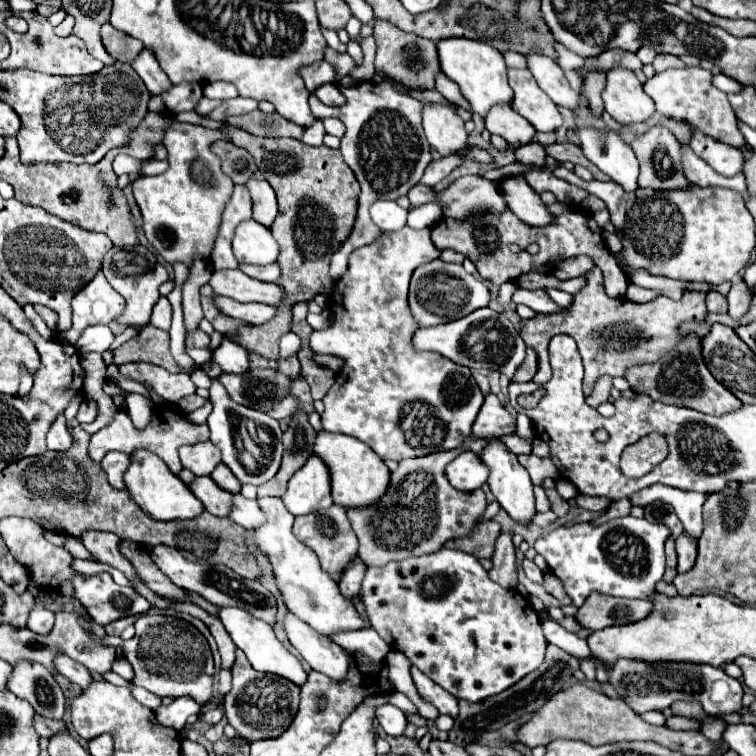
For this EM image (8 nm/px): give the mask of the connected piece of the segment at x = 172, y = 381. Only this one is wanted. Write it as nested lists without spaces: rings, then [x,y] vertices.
[[[120,364],[118,366],[120,374],[126,378],[132,378],[140,384],[148,384],[160,398],[168,400],[168,402],[178,402],[184,396],[190,396],[196,392],[194,382],[190,380],[190,374],[172,374],[160,366],[154,364]]]

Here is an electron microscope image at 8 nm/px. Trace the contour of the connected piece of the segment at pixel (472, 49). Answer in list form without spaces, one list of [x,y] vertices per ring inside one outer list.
[[[448,38],[436,42],[438,46],[438,56],[440,56],[440,66],[442,72],[460,86],[464,98],[472,104],[472,110],[478,112],[480,116],[486,116],[492,106],[496,104],[508,104],[512,106],[512,88],[508,84],[506,76],[506,62],[504,56],[498,50],[492,50],[486,42],[478,40],[468,40],[468,38]]]

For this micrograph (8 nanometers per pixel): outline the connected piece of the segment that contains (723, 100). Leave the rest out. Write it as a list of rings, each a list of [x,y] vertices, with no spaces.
[[[700,66],[684,68],[684,70],[668,68],[646,80],[646,94],[656,102],[656,110],[660,114],[664,114],[672,120],[682,120],[690,126],[690,130],[700,130],[718,142],[740,148],[744,154],[744,162],[748,162],[752,158],[754,150],[744,140],[744,134],[738,128],[738,118],[736,118],[726,94],[720,92],[712,84],[712,78],[714,78],[714,74]]]

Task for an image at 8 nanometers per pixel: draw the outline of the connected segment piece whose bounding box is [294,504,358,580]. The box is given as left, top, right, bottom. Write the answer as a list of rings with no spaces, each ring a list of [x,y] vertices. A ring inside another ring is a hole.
[[[332,504],[326,510],[318,510],[316,514],[306,514],[306,516],[298,516],[294,522],[294,534],[306,544],[310,546],[318,558],[322,568],[334,578],[338,580],[338,574],[346,568],[346,564],[356,556],[358,552],[358,542],[356,542],[356,534],[352,534],[352,526],[348,526],[348,516],[346,510],[342,506]]]

